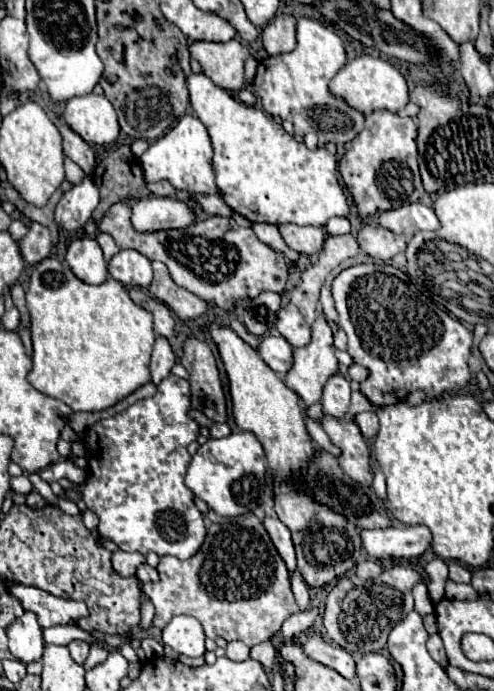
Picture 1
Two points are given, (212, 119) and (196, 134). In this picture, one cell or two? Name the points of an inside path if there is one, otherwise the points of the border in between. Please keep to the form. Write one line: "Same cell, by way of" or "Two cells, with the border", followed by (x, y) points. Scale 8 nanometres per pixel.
Two cells, with the border (194, 114), (207, 128), (212, 141), (214, 151), (212, 164), (220, 194)

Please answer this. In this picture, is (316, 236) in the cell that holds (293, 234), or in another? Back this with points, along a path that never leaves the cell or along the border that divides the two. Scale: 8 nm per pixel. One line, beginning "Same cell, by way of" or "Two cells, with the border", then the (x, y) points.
Same cell, by way of (305, 232)

